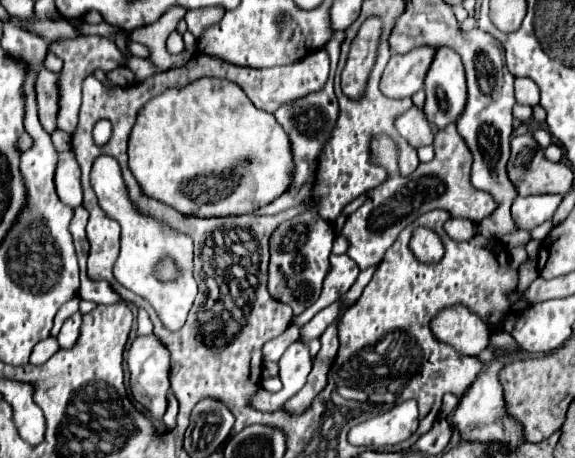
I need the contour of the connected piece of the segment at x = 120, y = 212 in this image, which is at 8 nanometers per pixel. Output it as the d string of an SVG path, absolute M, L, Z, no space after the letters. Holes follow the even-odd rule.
M100 156L94 162L90 176L92 176L92 188L98 196L102 210L110 218L118 220L122 226L122 250L120 250L120 258L114 266L116 280L120 284L124 284L126 288L130 288L132 292L148 298L168 330L178 330L186 322L186 316L188 316L192 302L196 298L196 292L198 292L196 280L192 276L192 238L184 232L170 228L160 218L142 214L140 208L132 204L132 200L128 196L128 188L122 178L122 170L114 158ZM164 256L172 256L176 260L176 264L184 272L184 276L180 276L180 280L164 284L154 276L154 266Z

